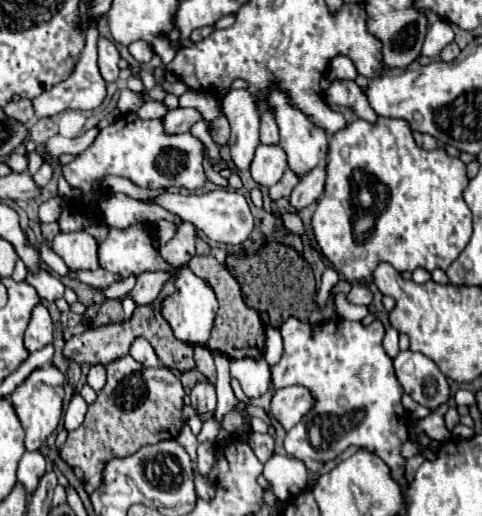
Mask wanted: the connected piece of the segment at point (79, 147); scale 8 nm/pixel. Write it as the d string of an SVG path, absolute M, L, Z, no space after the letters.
M91 128L83 136L77 136L77 138L63 138L57 134L45 142L45 154L53 162L57 162L61 154L81 154L93 144L95 136L97 136L97 128Z

